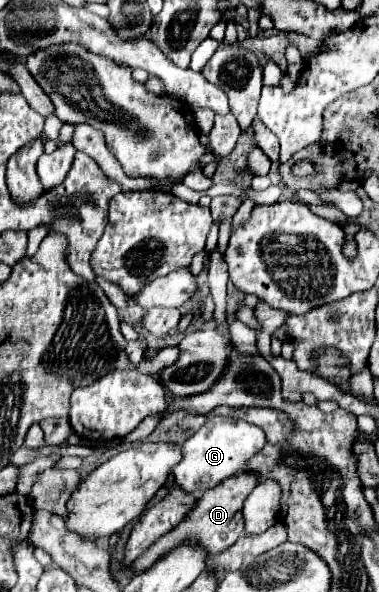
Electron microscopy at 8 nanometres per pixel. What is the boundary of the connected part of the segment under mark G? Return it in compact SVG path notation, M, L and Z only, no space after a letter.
M210 414L208 422L184 442L184 458L176 464L172 476L180 488L200 496L222 480L242 472L246 464L266 446L266 442L266 434L262 432L262 428L256 428L256 424Z

